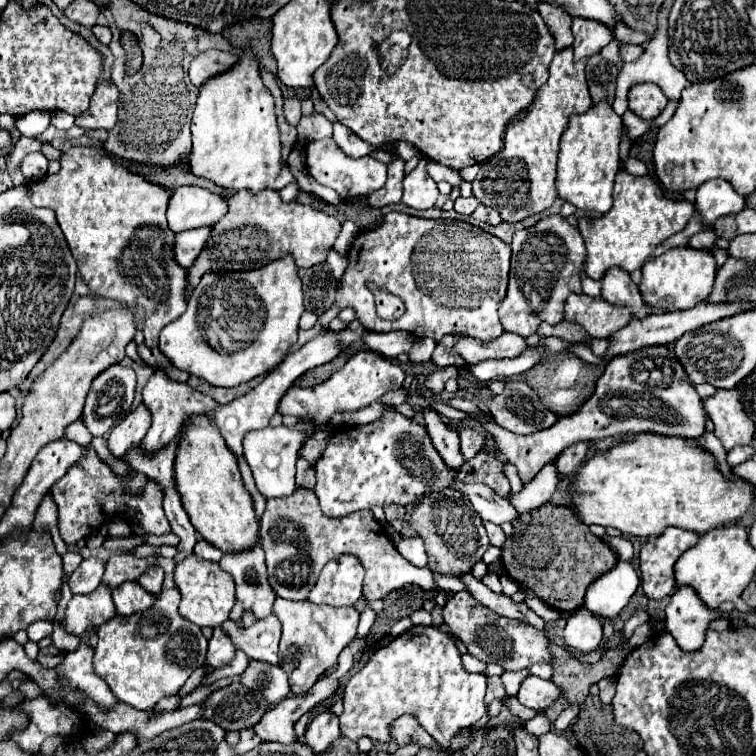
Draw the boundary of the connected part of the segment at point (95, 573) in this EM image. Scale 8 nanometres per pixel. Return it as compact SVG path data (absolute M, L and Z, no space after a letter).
M86 557L80 567L70 575L68 585L72 589L72 593L92 593L100 583L102 583L102 575L104 575L104 561L98 557Z

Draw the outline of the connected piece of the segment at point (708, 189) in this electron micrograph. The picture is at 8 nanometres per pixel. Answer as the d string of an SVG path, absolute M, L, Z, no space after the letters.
M710 179L698 187L694 207L702 213L702 221L712 225L718 217L740 213L746 207L746 199L730 185L730 181Z

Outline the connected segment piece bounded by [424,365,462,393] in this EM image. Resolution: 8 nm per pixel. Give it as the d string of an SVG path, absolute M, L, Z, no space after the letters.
M456 365L438 367L436 371L432 371L432 373L426 377L424 387L430 389L432 393L442 393L442 391L444 391L444 383L446 383L450 377L456 377L460 369L462 369L462 367L456 367Z

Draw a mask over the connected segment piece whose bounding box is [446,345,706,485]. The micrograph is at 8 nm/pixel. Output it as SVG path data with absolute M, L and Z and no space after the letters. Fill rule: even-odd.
M666 345L644 347L628 355L620 355L608 361L604 375L598 379L592 397L572 415L560 417L552 427L530 433L516 435L500 427L490 413L484 413L474 403L452 397L446 401L450 407L468 411L484 427L488 439L492 439L502 453L502 457L518 469L522 485L528 485L536 473L572 443L578 441L598 441L604 437L614 437L622 433L652 431L660 435L682 435L690 439L700 439L706 429L706 413L700 405L700 395L694 391L684 367L676 359L674 351ZM668 385L668 387L662 387Z

